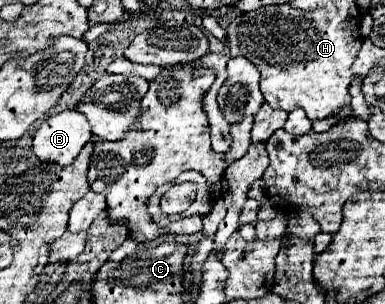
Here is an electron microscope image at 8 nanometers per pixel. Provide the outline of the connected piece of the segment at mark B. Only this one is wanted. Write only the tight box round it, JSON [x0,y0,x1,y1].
[32,109,92,167]

